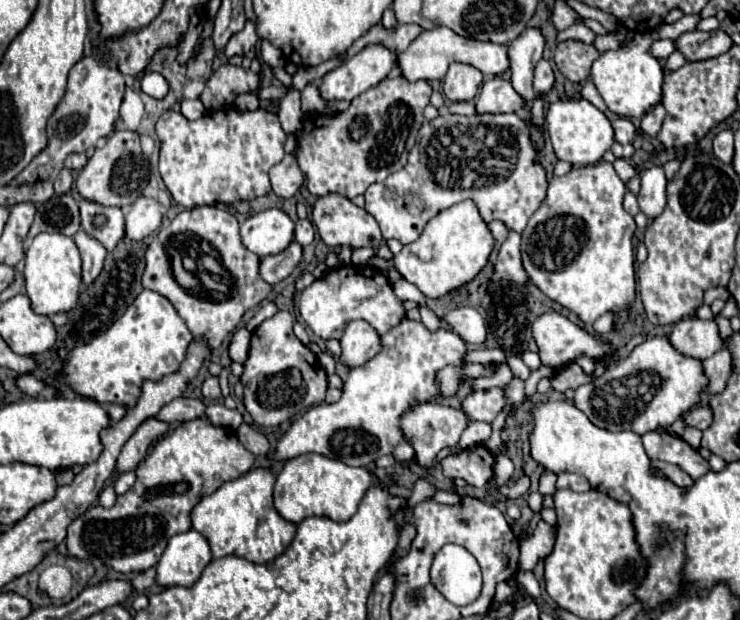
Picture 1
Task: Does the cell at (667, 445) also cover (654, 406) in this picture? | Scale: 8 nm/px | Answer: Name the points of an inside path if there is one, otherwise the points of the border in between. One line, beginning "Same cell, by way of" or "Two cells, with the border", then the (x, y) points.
Two cells, with the border (642, 436), (649, 434), (651, 431), (656, 431), (657, 433), (668, 432)

